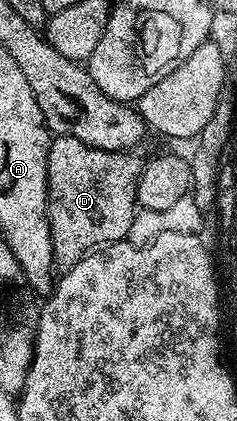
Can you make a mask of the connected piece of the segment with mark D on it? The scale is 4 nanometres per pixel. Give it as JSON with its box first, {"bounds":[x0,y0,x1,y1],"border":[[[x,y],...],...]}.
{"bounds":[47,136,144,270],"border":[[[55,136],[52,139],[47,163],[47,217],[56,269],[66,270],[77,266],[80,258],[88,252],[93,252],[104,244],[127,240],[137,211],[137,182],[143,165],[144,161],[138,160],[130,151],[110,152],[91,148],[72,136]]]}

